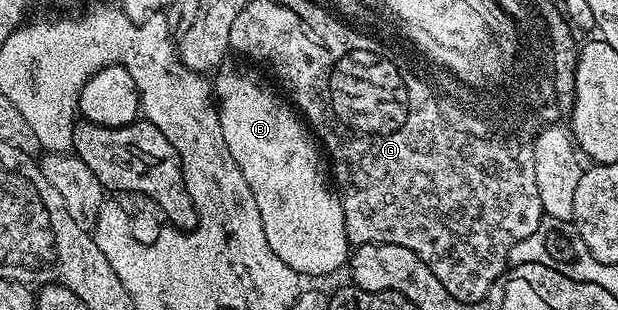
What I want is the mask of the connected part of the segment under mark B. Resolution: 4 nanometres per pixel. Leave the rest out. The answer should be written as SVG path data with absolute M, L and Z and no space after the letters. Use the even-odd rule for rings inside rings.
M224 70L216 75L217 82L215 78L215 105L219 124L223 140L227 140L227 152L235 156L235 164L239 164L243 180L247 180L255 196L255 204L259 204L259 216L267 244L279 260L307 278L325 276L340 267L342 269L348 263L351 247L347 240L341 200L327 177L327 162L318 139L311 133L300 113L276 89L268 90L237 70Z

